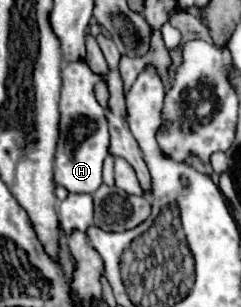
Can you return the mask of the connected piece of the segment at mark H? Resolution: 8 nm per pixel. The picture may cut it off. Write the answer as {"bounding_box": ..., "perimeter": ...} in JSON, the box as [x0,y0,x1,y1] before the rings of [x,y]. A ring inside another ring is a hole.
{"bounding_box":[54,62,108,194],"perimeter":[[[70,62],[62,70],[62,98],[60,98],[60,142],[54,162],[54,180],[68,192],[88,192],[94,194],[102,184],[102,162],[108,156],[108,122],[104,108],[94,98],[94,84],[102,76],[94,74],[90,66],[80,62]],[[70,134],[74,146],[66,146],[66,136]]]}

